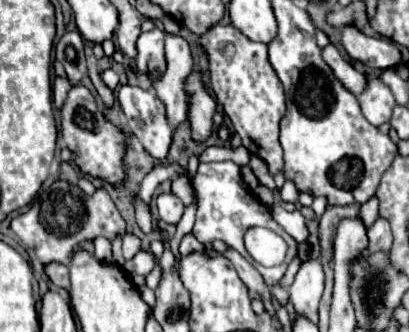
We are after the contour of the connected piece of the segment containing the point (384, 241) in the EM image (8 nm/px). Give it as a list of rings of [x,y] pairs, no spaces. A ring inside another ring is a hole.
[[[378,217],[378,219],[374,221],[374,225],[368,229],[368,239],[370,239],[368,249],[372,249],[372,251],[376,251],[376,249],[390,251],[390,247],[392,247],[390,223],[388,223],[384,217]]]

